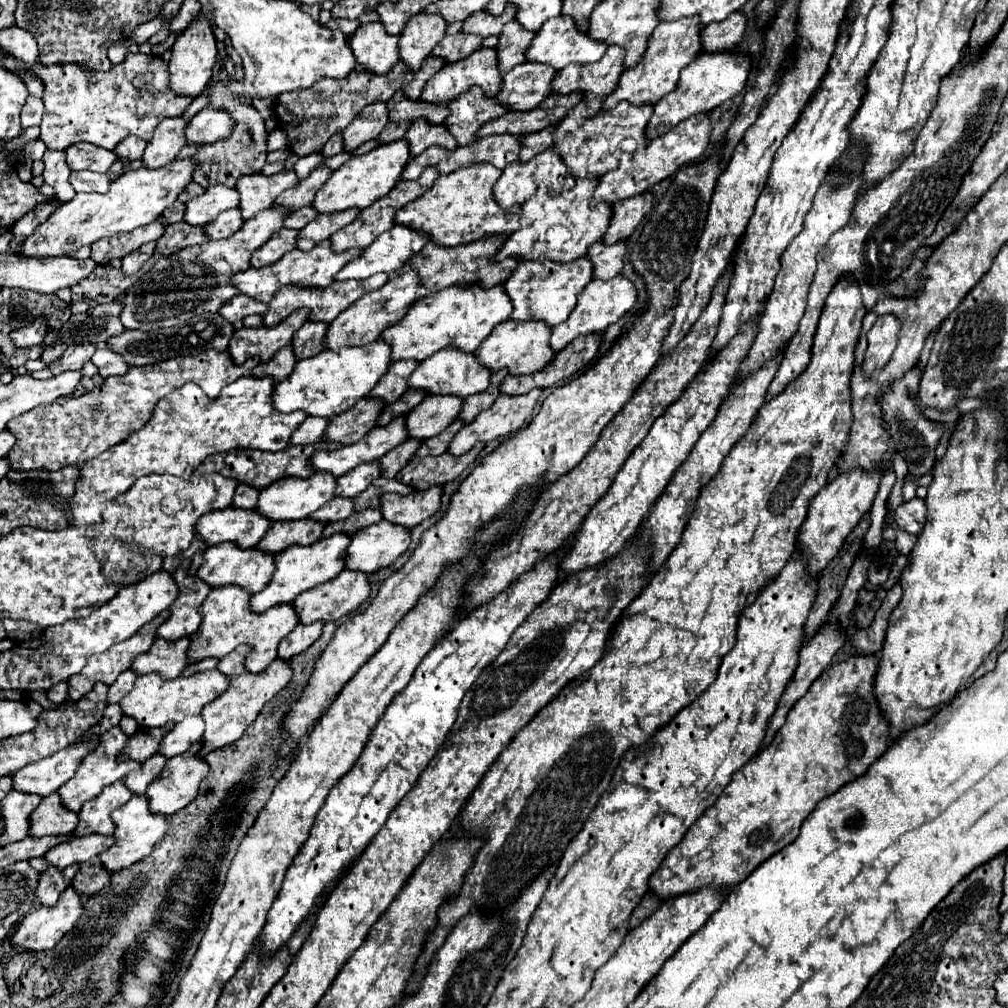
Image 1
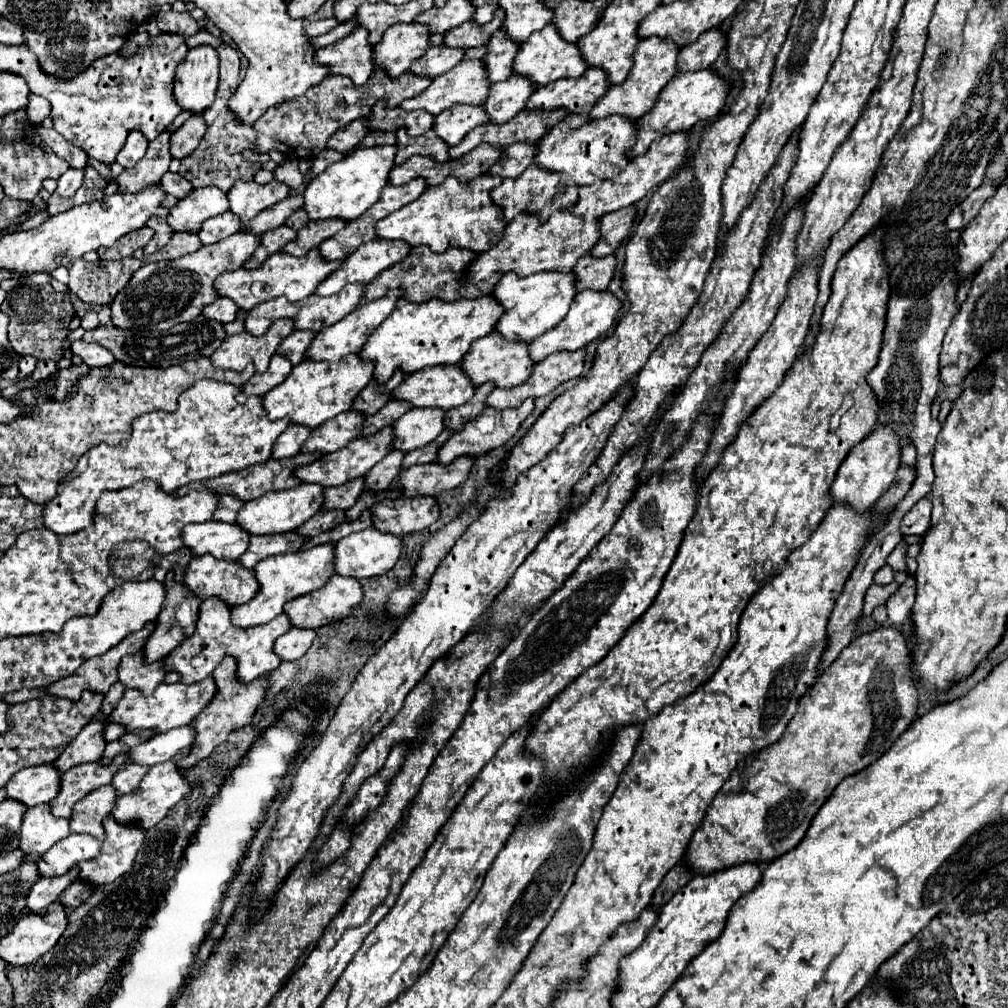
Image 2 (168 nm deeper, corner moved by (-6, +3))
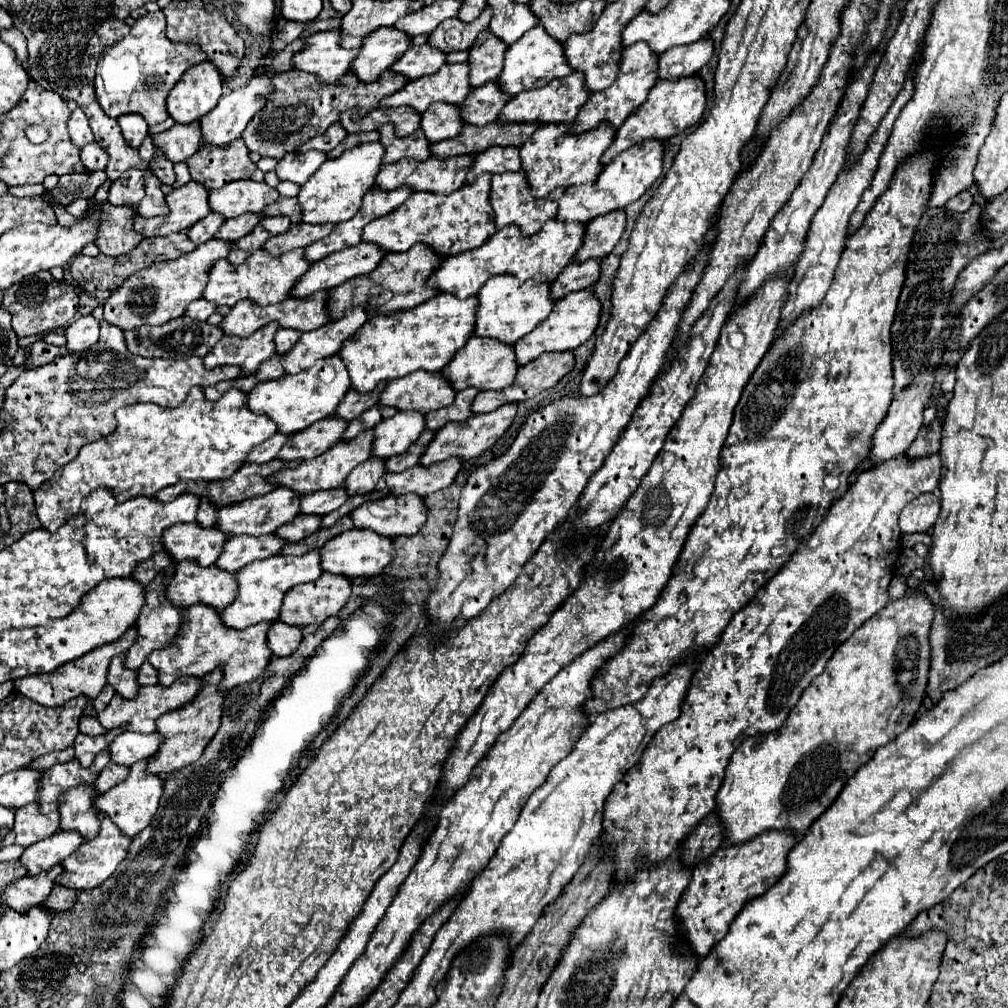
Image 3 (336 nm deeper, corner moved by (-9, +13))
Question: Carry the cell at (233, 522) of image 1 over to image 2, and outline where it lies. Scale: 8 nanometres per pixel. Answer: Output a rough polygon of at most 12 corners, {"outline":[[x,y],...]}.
{"outline":[[227,522],[189,524],[191,556],[237,560],[249,534]]}

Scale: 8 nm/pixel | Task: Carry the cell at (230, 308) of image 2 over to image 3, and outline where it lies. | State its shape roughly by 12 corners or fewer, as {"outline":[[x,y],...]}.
{"outline":[[200,298],[188,306],[186,316],[206,320],[216,302]]}

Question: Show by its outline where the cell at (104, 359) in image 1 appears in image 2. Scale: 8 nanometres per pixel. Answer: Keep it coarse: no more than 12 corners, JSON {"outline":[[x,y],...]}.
{"outline":[[83,340],[71,342],[71,352],[89,368],[115,362],[107,348]]}

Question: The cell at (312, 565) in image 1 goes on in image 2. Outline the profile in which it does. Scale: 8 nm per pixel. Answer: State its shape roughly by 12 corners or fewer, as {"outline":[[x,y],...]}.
{"outline":[[333,546],[261,560],[259,592],[231,608],[237,628],[265,624],[285,602],[323,588]]}

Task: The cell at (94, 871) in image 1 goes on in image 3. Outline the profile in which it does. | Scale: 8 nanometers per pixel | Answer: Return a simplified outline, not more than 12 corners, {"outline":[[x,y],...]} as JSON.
{"outline":[[56,886],[48,896],[52,910],[66,910],[78,898],[76,890]]}

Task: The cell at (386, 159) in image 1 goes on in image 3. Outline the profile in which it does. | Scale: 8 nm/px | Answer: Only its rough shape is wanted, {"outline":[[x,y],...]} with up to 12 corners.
{"outline":[[380,142],[326,160],[300,188],[302,220],[352,218],[376,182]]}

